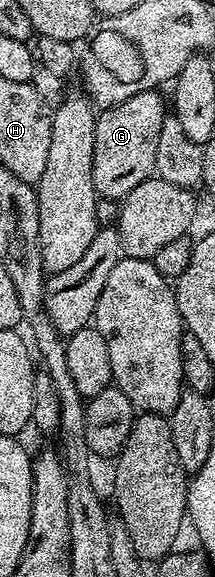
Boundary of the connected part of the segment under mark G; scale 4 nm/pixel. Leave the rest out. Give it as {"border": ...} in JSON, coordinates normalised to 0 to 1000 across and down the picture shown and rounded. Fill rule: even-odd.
{"border":[[[726,153],[647,158],[549,182],[474,187],[447,198],[433,315],[456,343],[586,341],[647,317],[698,312],[721,300],[721,255],[740,255],[740,227],[777,201],[777,175]]]}

